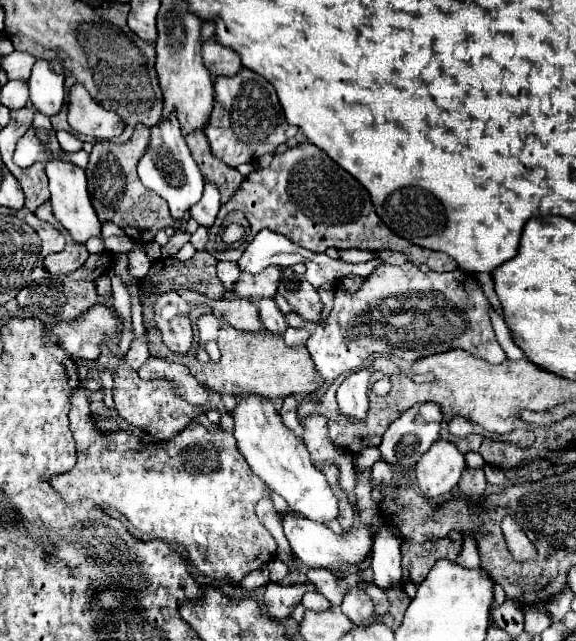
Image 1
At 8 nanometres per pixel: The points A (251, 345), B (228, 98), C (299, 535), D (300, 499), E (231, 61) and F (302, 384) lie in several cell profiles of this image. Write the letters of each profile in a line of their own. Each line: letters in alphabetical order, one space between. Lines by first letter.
A F
B
C
D
E

